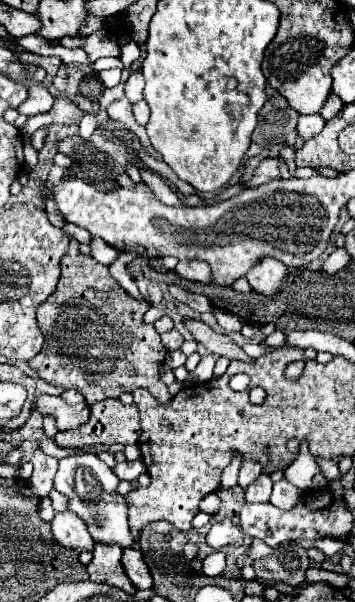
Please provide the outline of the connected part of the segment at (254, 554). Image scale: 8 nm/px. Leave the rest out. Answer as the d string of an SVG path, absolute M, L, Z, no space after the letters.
M252 540L252 544L250 544L250 548L248 548L246 556L248 556L250 560L258 560L258 558L262 558L262 556L270 556L270 552L278 550L278 548L283 545L284 544L281 544L276 546L276 548L270 548L268 544L262 544L262 540Z

